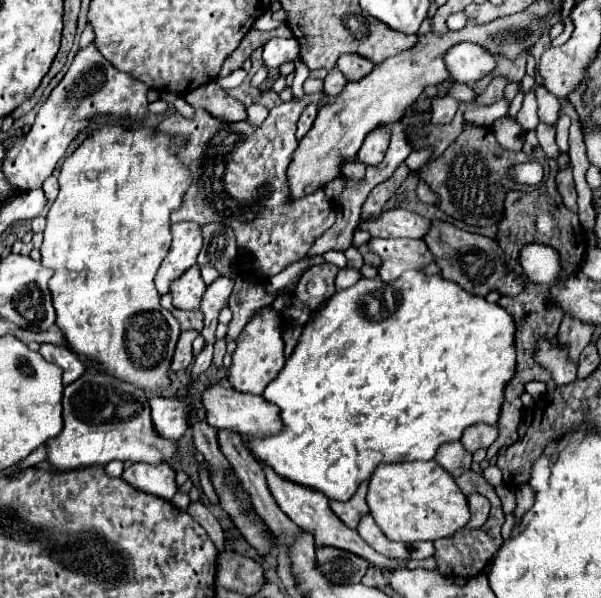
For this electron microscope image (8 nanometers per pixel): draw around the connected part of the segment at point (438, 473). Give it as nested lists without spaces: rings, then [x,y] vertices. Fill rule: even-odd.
[[[434,460],[380,464],[370,478],[366,502],[376,524],[394,542],[410,544],[450,538],[470,520],[466,496],[458,490],[454,478]]]

